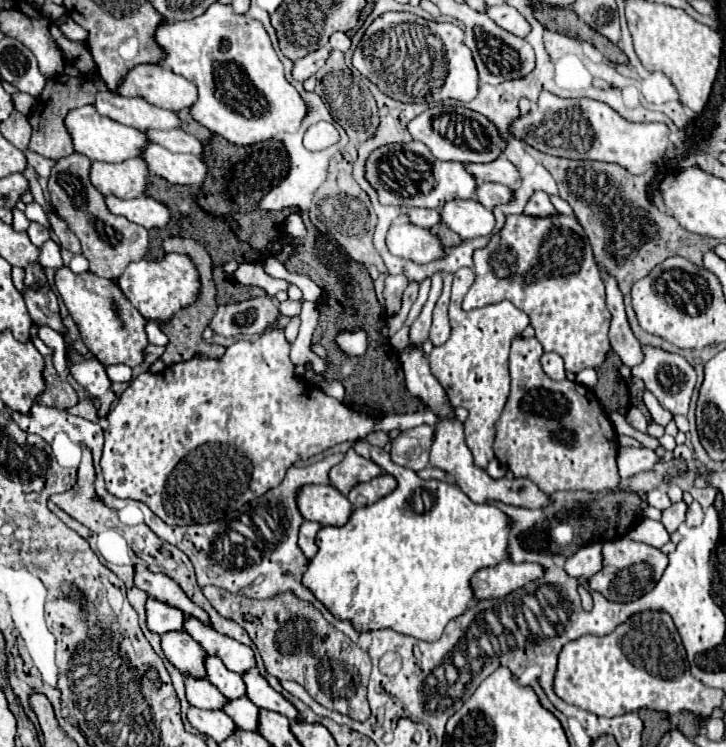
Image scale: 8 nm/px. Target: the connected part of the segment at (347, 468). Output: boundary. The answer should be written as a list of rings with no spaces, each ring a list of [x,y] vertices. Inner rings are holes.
[[[350,449],[346,453],[346,457],[338,465],[334,465],[334,469],[330,469],[330,485],[334,489],[338,489],[342,495],[348,495],[348,491],[356,483],[370,481],[380,473],[382,473],[382,469],[374,461],[358,455],[354,449]]]

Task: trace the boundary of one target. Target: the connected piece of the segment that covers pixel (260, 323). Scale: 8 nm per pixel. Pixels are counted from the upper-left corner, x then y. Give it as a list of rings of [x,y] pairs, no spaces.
[[[256,297],[250,301],[220,305],[210,321],[210,329],[216,335],[234,337],[234,335],[262,335],[268,325],[278,321],[278,307],[270,297]]]

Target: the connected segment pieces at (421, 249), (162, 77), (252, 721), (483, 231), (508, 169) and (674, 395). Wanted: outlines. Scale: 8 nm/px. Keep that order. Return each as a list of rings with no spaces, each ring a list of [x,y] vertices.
[[[406,219],[394,221],[394,225],[390,225],[386,245],[392,255],[412,259],[416,263],[428,263],[444,255],[444,247],[436,235],[432,235],[428,229],[408,223]]]
[[[142,63],[130,69],[118,83],[116,93],[122,97],[142,97],[150,105],[180,111],[196,101],[196,87],[182,75],[172,73],[164,65]]]
[[[238,697],[234,701],[226,701],[226,709],[222,709],[240,729],[256,731],[258,723],[258,707],[248,697]]]
[[[476,199],[446,201],[440,209],[442,223],[458,233],[462,239],[474,239],[480,235],[490,235],[494,229],[494,215],[490,209],[482,207]]]
[[[498,157],[498,161],[490,161],[486,165],[464,163],[464,167],[476,181],[494,181],[494,183],[502,183],[506,187],[512,187],[518,183],[516,167],[504,157]]]
[[[644,345],[642,353],[644,353],[644,361],[632,369],[632,375],[642,379],[646,389],[652,391],[654,397],[660,401],[660,405],[664,409],[668,409],[672,415],[686,415],[688,405],[690,405],[690,397],[692,397],[692,391],[694,391],[694,385],[696,385],[694,367],[682,355],[668,353],[668,351],[658,349],[658,347]]]

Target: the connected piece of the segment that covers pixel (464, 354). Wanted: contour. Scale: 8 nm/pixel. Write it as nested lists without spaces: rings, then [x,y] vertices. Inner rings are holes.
[[[468,267],[454,273],[452,297],[450,297],[452,335],[446,343],[432,349],[430,369],[432,375],[440,381],[440,385],[446,389],[448,405],[466,407],[470,411],[468,419],[464,421],[466,445],[474,455],[474,463],[480,469],[486,469],[486,465],[494,459],[492,451],[494,423],[500,417],[510,393],[510,373],[508,373],[510,341],[514,339],[514,335],[518,335],[528,327],[530,319],[510,301],[464,311],[460,305],[466,295],[466,277],[468,277]]]

